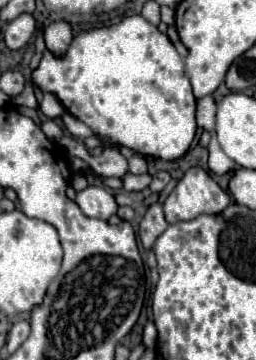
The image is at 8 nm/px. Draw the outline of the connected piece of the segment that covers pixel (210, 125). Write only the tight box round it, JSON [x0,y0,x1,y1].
[197,95,215,131]

